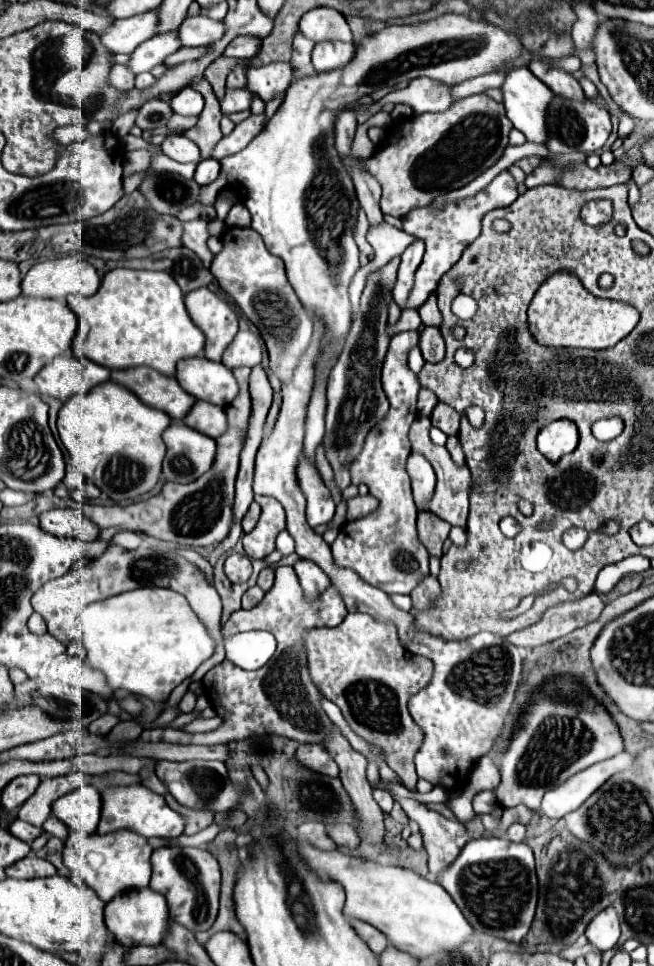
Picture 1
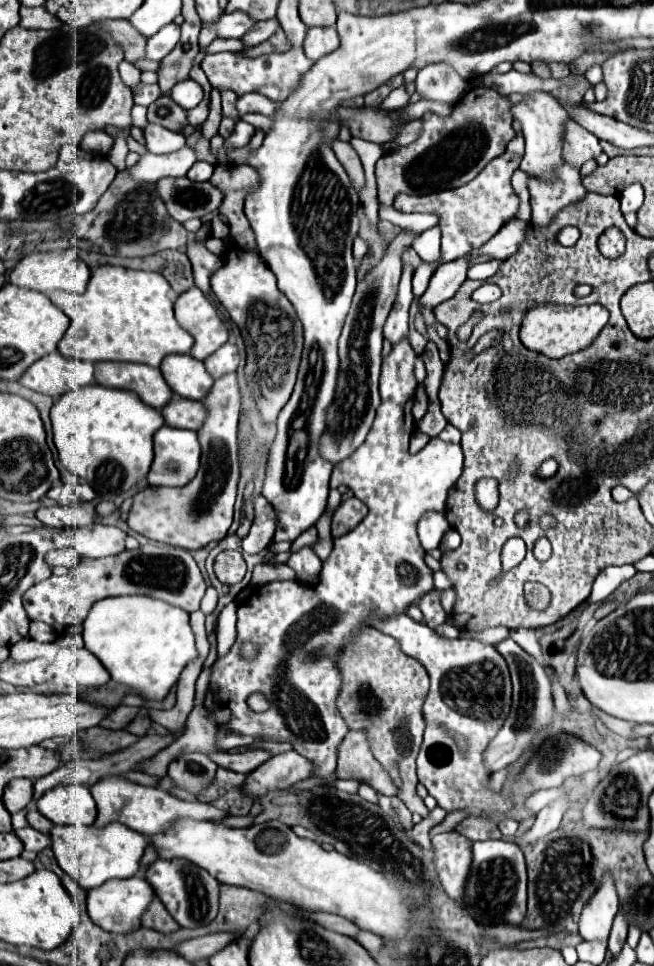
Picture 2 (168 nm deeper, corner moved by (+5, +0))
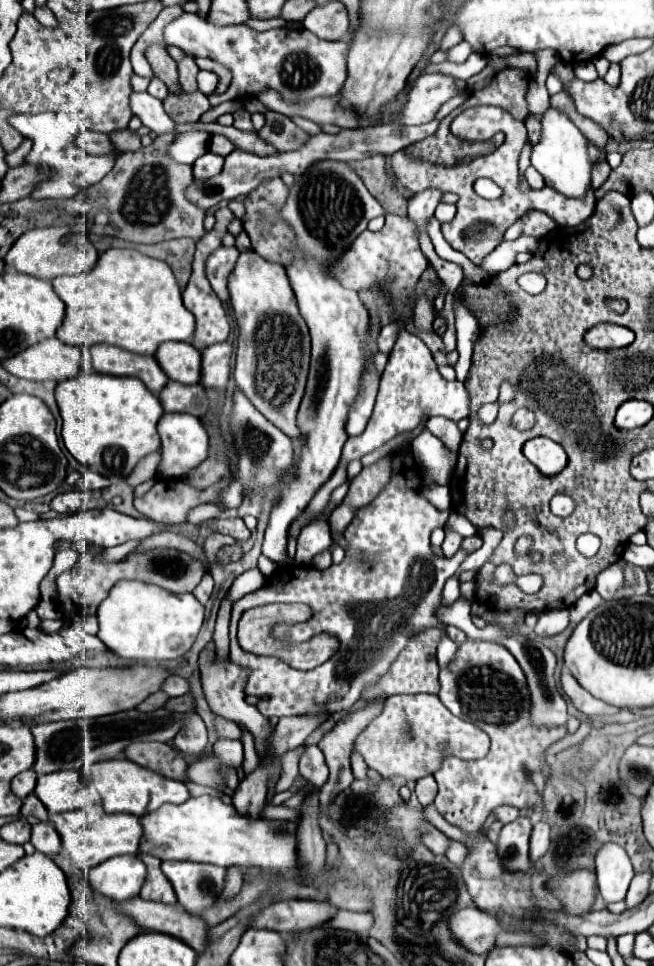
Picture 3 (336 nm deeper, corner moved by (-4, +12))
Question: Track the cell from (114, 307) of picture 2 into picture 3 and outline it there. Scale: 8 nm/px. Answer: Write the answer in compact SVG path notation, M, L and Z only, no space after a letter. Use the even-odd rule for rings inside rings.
M108 249L100 255L96 267L92 267L90 273L56 277L52 287L66 303L64 321L56 331L56 337L66 345L92 347L96 343L108 343L138 355L154 355L160 343L186 341L194 333L194 315L182 303L180 287L172 275L172 269L164 261L146 257L136 249Z

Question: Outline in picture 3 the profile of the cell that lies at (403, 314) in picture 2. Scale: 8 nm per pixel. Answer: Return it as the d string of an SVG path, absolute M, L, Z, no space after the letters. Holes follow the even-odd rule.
M392 321L392 323L388 323L386 327L380 329L380 335L376 339L380 353L390 353L392 351L394 341L396 341L396 335L398 335L398 331L400 331L402 325L404 325L402 321Z

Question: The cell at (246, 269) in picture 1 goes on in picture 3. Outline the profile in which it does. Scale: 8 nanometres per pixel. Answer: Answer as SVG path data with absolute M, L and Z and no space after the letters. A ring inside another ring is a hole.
M254 251L242 253L230 275L228 289L240 329L234 379L250 403L260 409L268 421L272 421L288 437L300 439L296 411L300 407L308 377L310 335L302 315L298 313L286 269L278 263L262 259Z

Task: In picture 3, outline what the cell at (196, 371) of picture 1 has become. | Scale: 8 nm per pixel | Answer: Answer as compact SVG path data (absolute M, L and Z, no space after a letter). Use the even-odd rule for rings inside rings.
M168 341L156 349L156 361L168 379L186 385L200 381L200 351L186 341Z

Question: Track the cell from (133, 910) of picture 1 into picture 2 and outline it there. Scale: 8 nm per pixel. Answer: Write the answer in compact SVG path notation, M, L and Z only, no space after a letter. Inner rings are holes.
M135 875L133 879L109 879L107 883L103 883L103 887L87 891L87 913L91 921L105 931L131 933L141 927L143 911L147 911L153 897L153 887L141 875Z

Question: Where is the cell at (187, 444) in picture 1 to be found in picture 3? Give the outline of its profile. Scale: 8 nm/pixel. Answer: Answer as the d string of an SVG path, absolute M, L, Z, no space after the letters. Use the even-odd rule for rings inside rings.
M164 413L158 421L158 435L162 439L162 461L158 467L162 477L182 477L208 457L208 433L202 421L194 415Z

